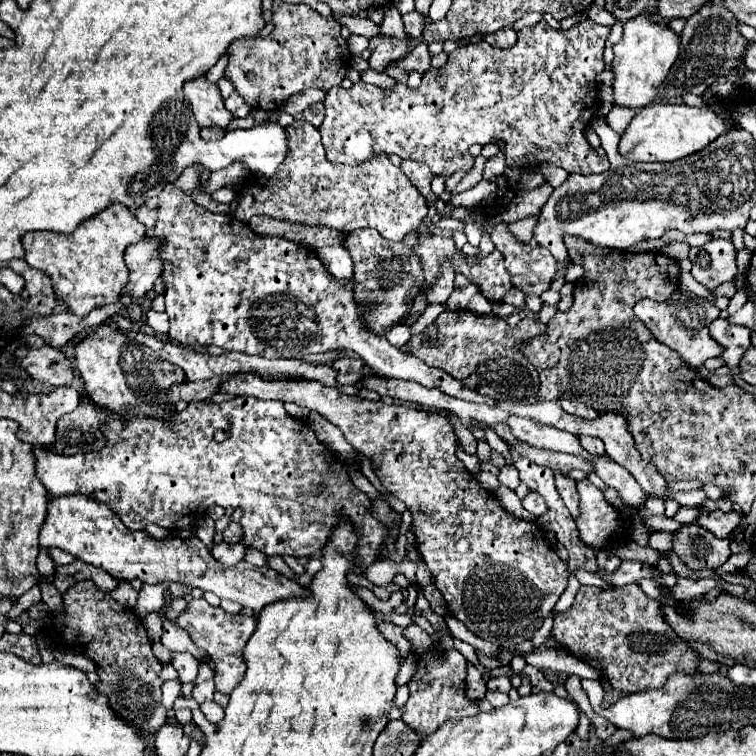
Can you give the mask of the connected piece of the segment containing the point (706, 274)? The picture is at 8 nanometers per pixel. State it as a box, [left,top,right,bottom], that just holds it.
[688,239,736,291]

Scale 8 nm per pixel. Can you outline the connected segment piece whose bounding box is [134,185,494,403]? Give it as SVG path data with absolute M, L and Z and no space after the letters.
M166 185L162 189L162 193L158 197L154 197L152 201L146 201L142 207L138 207L134 211L136 219L140 223L146 225L146 237L148 239L158 239L160 241L160 259L162 259L162 281L166 285L166 313L170 317L170 339L184 345L184 347L192 347L192 349L202 349L206 345L216 345L216 347L222 347L224 351L240 351L240 353L246 353L246 355L260 355L260 357L266 357L266 359L278 359L278 357L286 357L286 359L294 359L294 357L304 357L304 355L312 355L312 353L326 353L326 351L334 351L334 349L340 349L340 351L356 351L356 355L360 355L366 365L378 373L378 375L384 375L384 377L396 377L396 379L408 379L408 381L416 381L416 383L422 383L424 387L436 387L448 395L454 395L458 399L466 399L466 401L474 401L474 403L494 403L490 397L482 397L480 393L464 387L458 379L454 379L452 375L446 375L446 371L442 369L436 369L436 367L430 367L426 363L422 363L420 359L416 359L414 355L410 353L402 353L398 347L390 345L386 337L378 337L374 333L370 333L368 329L364 329L362 325L362 319L358 317L360 311L356 309L356 303L354 303L354 293L352 293L352 285L350 283L338 283L338 279L334 279L326 267L322 265L322 261L318 259L316 251L310 249L310 247L302 247L294 241L288 241L288 239L282 239L282 237L260 237L256 235L246 223L242 221L236 221L232 215L228 213L212 213L200 205L196 205L188 195L184 195L178 187L174 185Z

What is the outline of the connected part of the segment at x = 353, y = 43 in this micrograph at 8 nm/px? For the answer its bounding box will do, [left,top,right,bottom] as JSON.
[348,35,368,55]

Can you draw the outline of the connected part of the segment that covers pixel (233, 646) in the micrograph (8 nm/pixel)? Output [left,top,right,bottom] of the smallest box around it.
[176,599,256,695]

